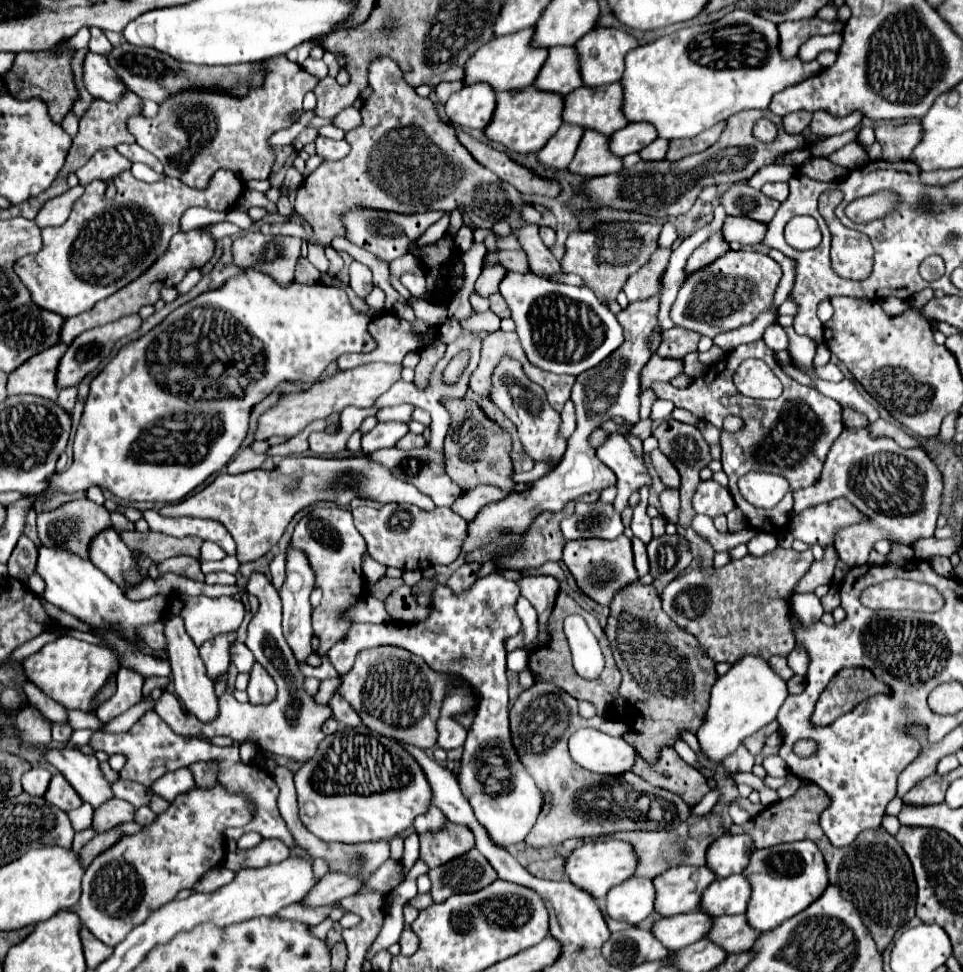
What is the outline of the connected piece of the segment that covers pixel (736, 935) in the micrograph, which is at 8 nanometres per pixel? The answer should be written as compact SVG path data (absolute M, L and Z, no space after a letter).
M728 915L712 921L712 929L706 933L706 939L728 953L744 953L752 947L758 935L758 931L752 931L752 927L744 923L744 915Z

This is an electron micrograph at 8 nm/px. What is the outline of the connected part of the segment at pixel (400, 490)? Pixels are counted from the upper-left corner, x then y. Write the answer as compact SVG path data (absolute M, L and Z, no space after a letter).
M284 457L276 469L254 469L240 475L220 473L208 487L186 497L180 503L158 509L164 517L198 517L220 521L236 541L236 557L240 563L266 555L282 537L290 519L316 501L334 501L344 507L354 497L368 497L380 503L412 503L420 509L434 509L434 501L416 487L388 475L384 467L368 463L366 457L322 459L322 457Z

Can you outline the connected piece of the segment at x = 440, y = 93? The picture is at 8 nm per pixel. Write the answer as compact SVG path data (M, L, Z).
M461 81L442 82L434 88L434 91L441 103L446 103L449 97L463 87Z

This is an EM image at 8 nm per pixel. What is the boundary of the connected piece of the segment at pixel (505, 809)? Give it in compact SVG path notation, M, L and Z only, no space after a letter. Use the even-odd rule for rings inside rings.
M496 573L478 579L468 591L458 595L446 583L436 583L430 601L430 613L424 621L353 624L346 637L328 651L328 659L336 667L338 675L344 675L350 671L356 655L362 649L376 645L396 645L422 657L434 671L452 671L474 685L474 689L482 695L482 701L464 743L458 783L464 791L464 797L470 801L478 823L488 831L492 843L502 849L508 849L508 845L522 841L530 833L544 803L540 789L524 771L510 743L506 639L520 631L520 619L514 611L518 595L520 591L516 581L508 581Z

